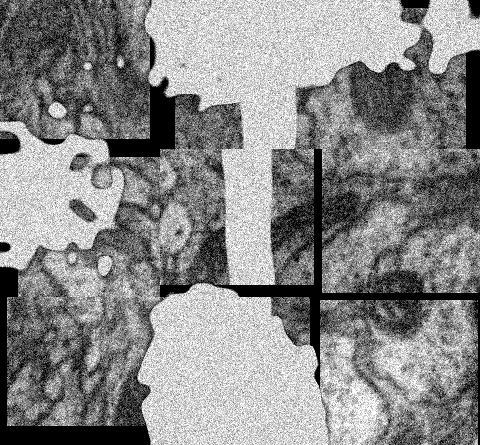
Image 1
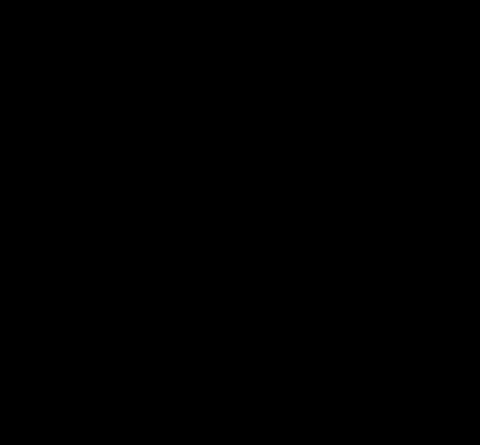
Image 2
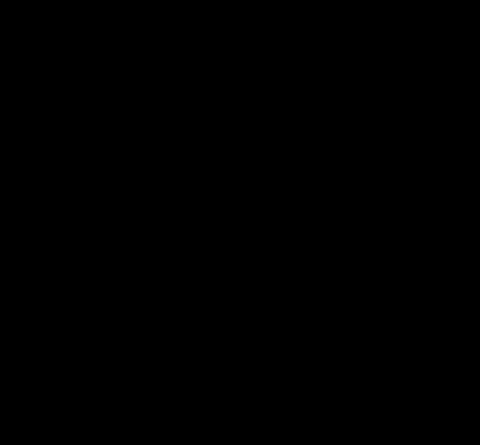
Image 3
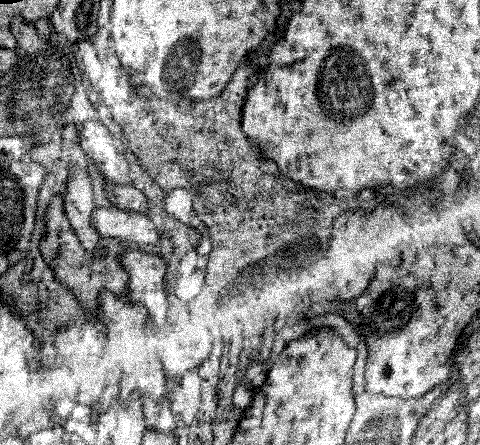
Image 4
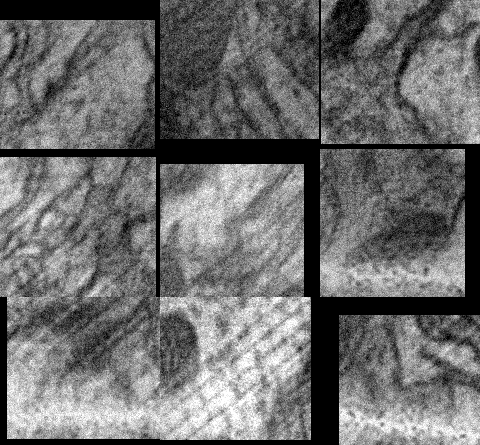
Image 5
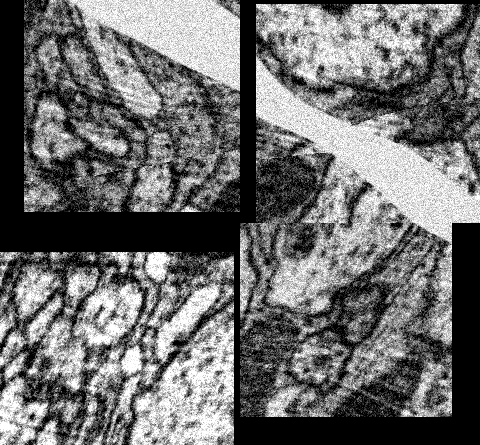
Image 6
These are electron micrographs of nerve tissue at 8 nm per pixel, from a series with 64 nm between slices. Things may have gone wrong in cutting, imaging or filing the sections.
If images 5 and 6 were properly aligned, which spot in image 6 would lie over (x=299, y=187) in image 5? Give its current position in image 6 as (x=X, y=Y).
(x=418, y=257)

